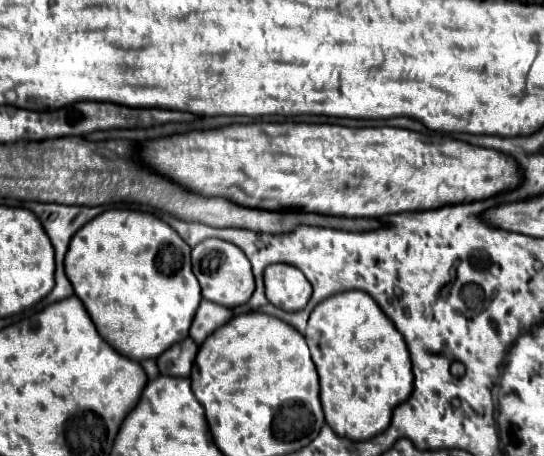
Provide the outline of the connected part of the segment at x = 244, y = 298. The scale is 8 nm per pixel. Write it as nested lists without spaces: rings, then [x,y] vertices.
[[[205,239],[191,251],[191,257],[193,257],[193,273],[201,283],[201,293],[205,299],[229,309],[249,301],[249,297],[255,291],[255,279],[251,263],[239,247],[221,239]]]

